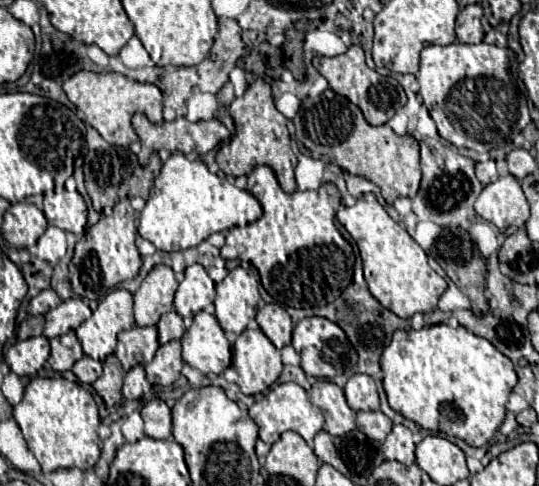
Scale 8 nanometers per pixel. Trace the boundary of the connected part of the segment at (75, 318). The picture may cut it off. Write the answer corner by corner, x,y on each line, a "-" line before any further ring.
79,297
65,299
45,315
45,333
43,335
47,339
59,337
71,329
77,329
89,317
91,317
91,309

